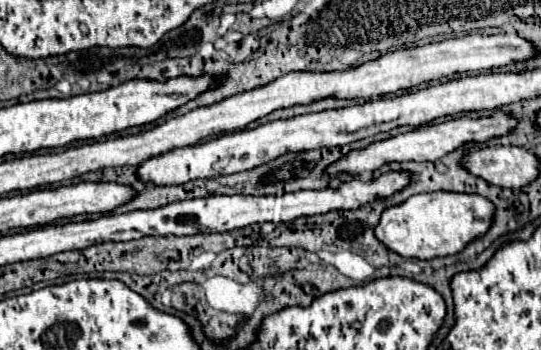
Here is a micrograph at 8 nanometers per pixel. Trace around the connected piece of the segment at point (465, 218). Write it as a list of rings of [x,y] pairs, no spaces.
[[[424,193],[414,195],[398,207],[390,207],[382,213],[380,225],[376,227],[378,239],[394,253],[402,257],[434,259],[456,255],[474,239],[484,237],[494,223],[496,207],[490,199],[476,193]]]

